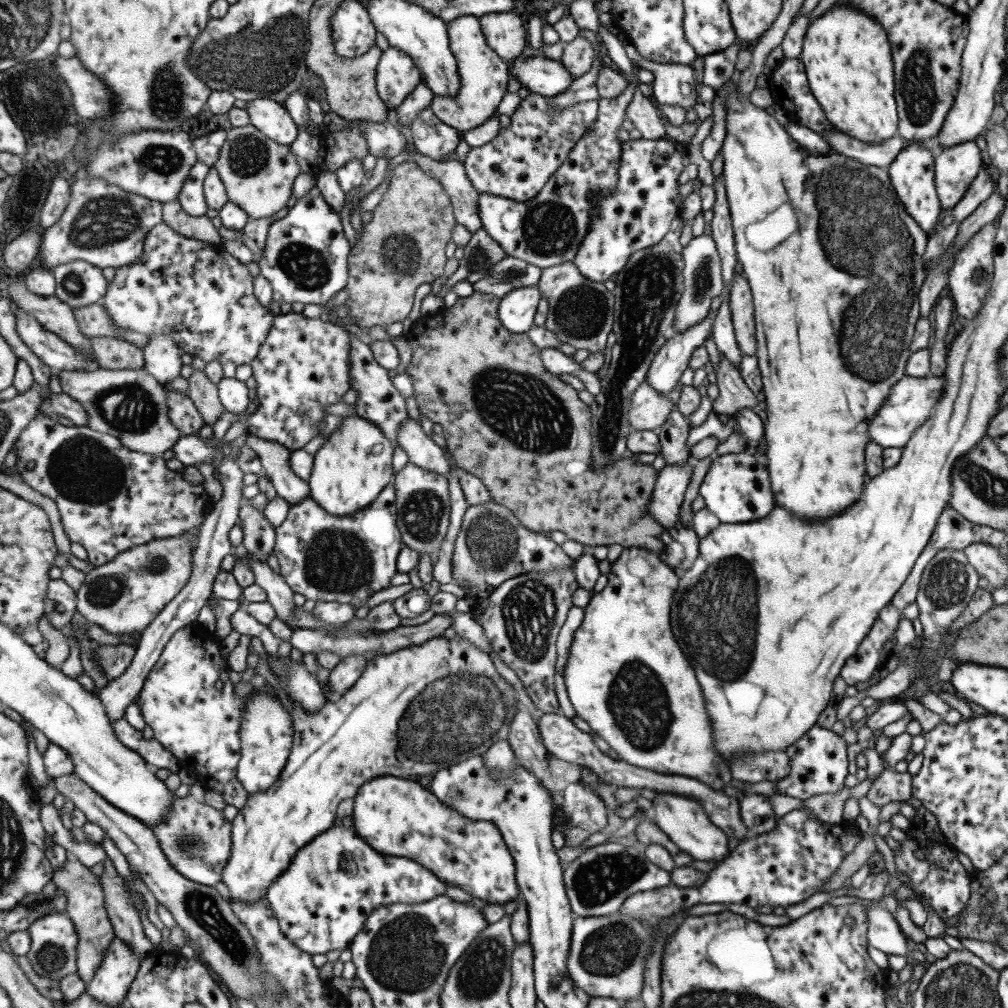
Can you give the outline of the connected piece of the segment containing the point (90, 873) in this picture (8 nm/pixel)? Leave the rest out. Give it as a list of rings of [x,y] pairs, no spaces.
[[[71,856],[65,867],[54,872],[53,881],[68,894],[67,914],[77,927],[80,938],[78,947],[78,975],[87,985],[94,980],[98,968],[102,965],[107,950],[115,938],[111,926],[110,915],[106,909],[106,894],[101,883],[99,867],[91,868],[83,865],[78,858]]]

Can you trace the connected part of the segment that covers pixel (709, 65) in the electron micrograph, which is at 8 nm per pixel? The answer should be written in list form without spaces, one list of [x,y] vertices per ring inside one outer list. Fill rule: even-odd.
[[[736,39],[736,42],[729,48],[703,56],[702,83],[714,91],[721,88],[725,82],[728,82],[736,74],[733,65],[735,58],[737,58],[737,52],[747,46],[746,43]]]

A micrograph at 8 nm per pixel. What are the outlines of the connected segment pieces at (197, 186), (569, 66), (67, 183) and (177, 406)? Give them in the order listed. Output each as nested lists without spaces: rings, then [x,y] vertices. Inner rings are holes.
[[[196,162],[181,183],[176,200],[180,204],[182,211],[189,216],[203,216],[208,208],[204,201],[202,182],[209,167],[211,166],[207,166],[202,162]]]
[[[578,33],[571,42],[563,44],[562,53],[558,61],[573,79],[577,78],[591,68],[593,49],[589,41],[580,37]]]
[[[55,177],[52,180],[49,196],[42,212],[42,226],[49,229],[65,214],[72,197],[73,180],[65,177]]]
[[[169,384],[162,387],[170,423],[181,435],[197,435],[199,428],[205,424],[201,420],[202,416],[195,409],[193,401],[187,397],[187,394],[181,395],[171,390]]]

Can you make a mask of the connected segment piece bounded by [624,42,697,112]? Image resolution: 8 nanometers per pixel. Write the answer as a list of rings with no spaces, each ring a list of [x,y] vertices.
[[[624,43],[626,55],[632,62],[638,62],[640,68],[649,70],[653,75],[651,96],[653,102],[680,106],[685,112],[694,106],[696,93],[694,89],[694,74],[691,65],[657,64],[639,57],[635,47]]]

